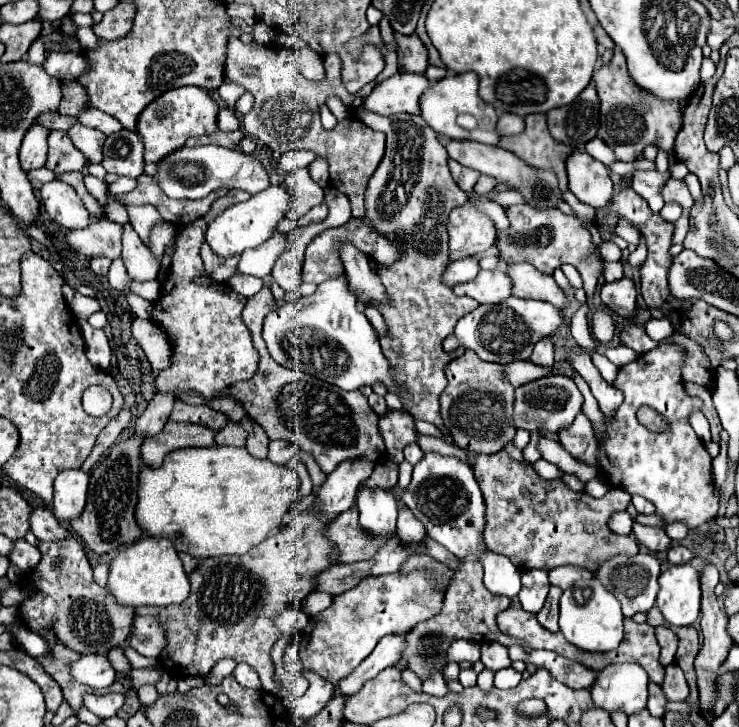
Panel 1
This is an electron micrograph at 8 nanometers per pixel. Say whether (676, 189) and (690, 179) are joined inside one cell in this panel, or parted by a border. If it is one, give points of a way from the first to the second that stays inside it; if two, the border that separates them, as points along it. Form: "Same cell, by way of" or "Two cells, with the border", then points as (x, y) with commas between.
Two cells, with the border (684, 179), (691, 193), (691, 196), (693, 197), (693, 200), (696, 204)

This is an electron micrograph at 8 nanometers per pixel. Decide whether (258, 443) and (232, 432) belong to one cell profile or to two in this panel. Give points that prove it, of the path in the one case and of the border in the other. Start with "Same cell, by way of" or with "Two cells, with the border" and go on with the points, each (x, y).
Two cells, with the border (240, 423), (241, 426), (244, 428), (245, 432), (247, 432), (247, 441), (245, 447)

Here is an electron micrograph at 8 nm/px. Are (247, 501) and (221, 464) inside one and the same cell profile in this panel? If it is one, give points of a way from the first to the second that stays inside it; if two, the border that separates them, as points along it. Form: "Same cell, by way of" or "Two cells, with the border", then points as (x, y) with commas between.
Same cell, by way of (243, 477)

